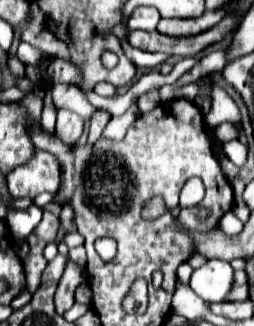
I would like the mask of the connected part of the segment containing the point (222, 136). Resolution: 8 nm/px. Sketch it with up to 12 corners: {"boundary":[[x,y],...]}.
{"boundary":[[220,124],[216,138],[230,142],[238,138],[238,130],[232,124]]}

